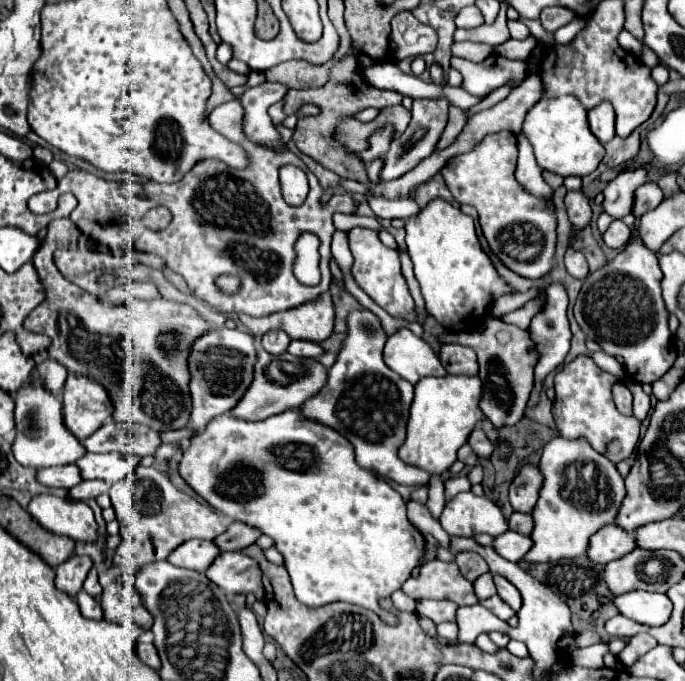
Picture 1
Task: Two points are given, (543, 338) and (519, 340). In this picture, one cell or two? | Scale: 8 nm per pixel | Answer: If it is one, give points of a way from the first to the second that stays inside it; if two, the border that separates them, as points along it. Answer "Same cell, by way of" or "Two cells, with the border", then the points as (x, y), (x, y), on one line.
Two cells, with the border (528, 330), (531, 341), (533, 341), (535, 349), (539, 352), (539, 360), (534, 368), (534, 390), (532, 390), (532, 393), (530, 394), (528, 406)

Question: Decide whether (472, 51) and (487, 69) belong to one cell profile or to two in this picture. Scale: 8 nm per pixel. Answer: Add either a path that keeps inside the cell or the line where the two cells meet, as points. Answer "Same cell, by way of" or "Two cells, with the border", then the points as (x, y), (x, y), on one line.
Two cells, with the border (452, 56), (465, 58), (469, 61), (479, 62), (483, 61), (483, 59), (486, 59), (491, 53), (494, 52)

